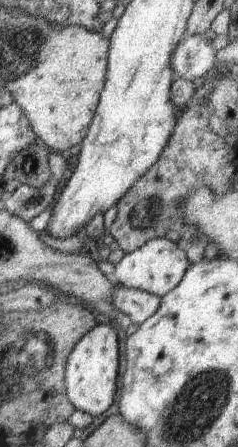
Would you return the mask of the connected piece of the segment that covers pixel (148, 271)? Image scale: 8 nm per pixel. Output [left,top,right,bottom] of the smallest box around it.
[111,238,189,297]

